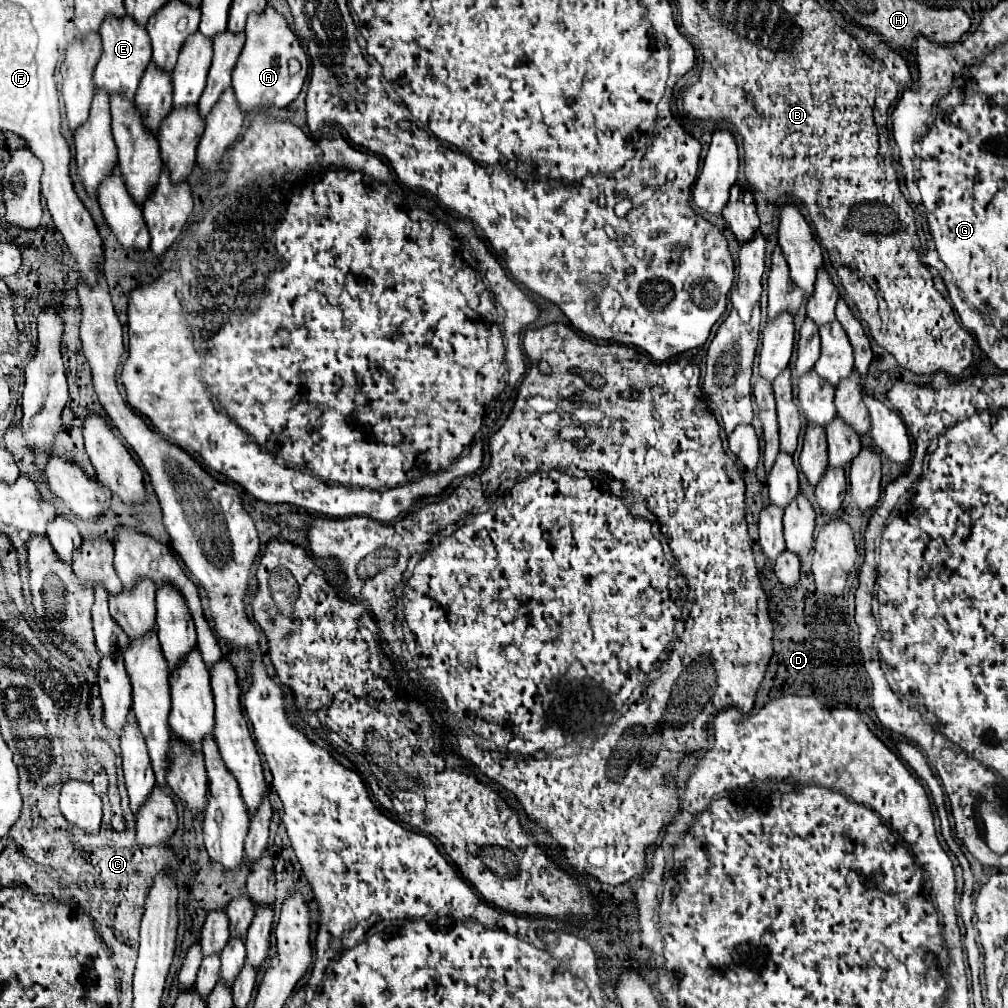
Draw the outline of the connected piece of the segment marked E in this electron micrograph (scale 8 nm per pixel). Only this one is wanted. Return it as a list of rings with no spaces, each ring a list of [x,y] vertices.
[[[109,14],[103,20],[99,32],[103,38],[103,54],[95,68],[95,86],[107,92],[123,92],[127,98],[133,98],[137,92],[139,80],[143,76],[143,70],[151,60],[151,38],[145,26],[137,24],[131,16],[117,18]]]

